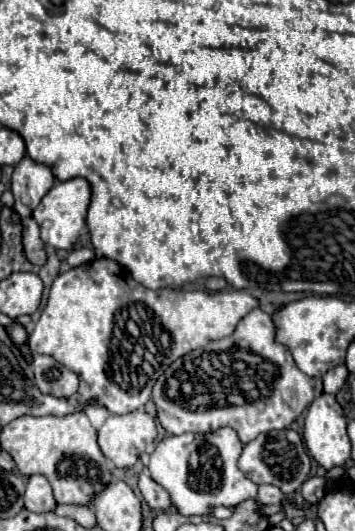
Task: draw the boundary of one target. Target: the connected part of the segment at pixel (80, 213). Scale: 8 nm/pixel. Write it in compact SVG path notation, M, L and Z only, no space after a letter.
M71 178L71 180L65 180L65 182L57 182L47 192L47 196L43 196L39 206L33 210L33 220L41 228L41 240L47 246L53 246L57 250L59 248L69 250L77 242L79 232L85 226L89 200L91 200L91 186L85 178Z

